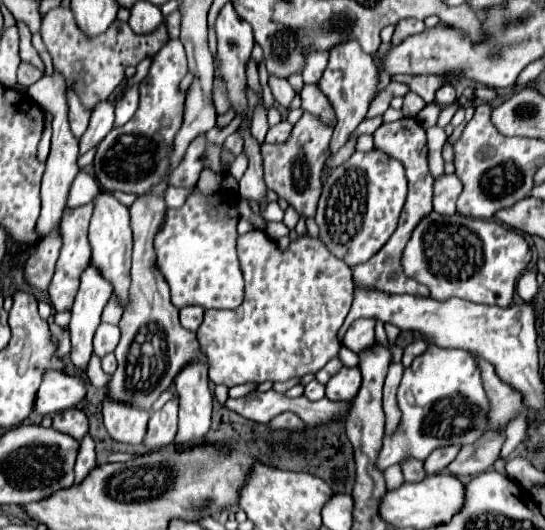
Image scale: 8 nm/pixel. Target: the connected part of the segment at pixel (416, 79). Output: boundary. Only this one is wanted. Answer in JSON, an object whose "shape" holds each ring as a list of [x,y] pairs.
{"shape":[[[393,76],[399,82],[407,82],[407,86],[411,88],[411,92],[417,92],[423,100],[433,102],[433,94],[439,90],[439,86],[443,86],[445,82],[453,82],[457,80],[455,76]]]}

